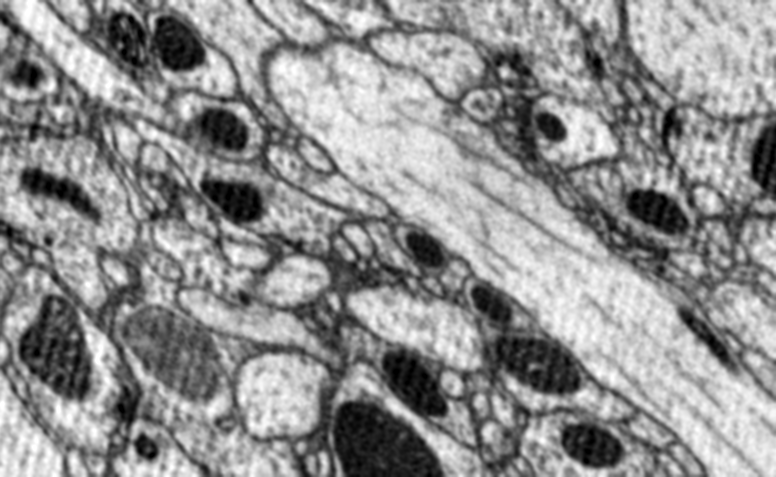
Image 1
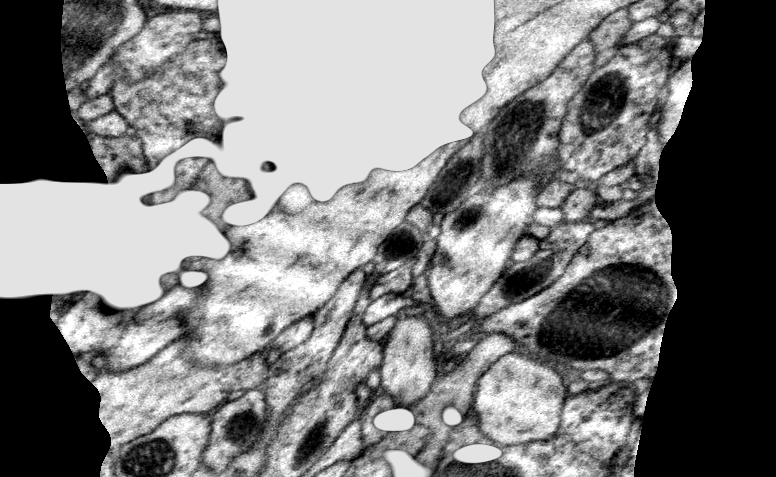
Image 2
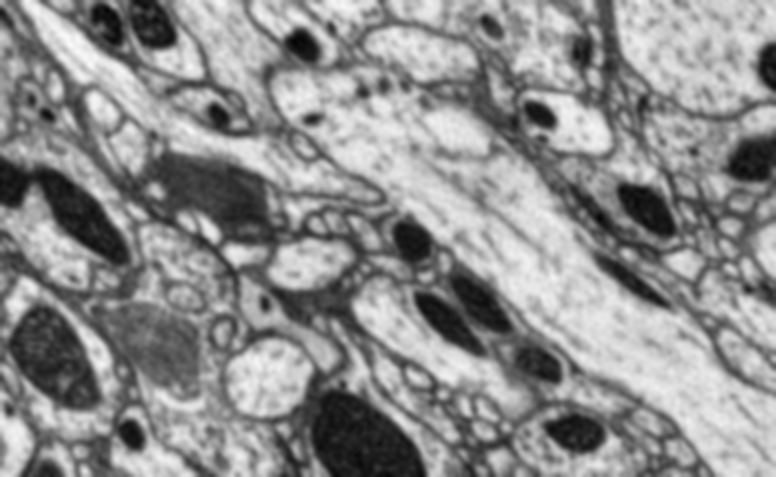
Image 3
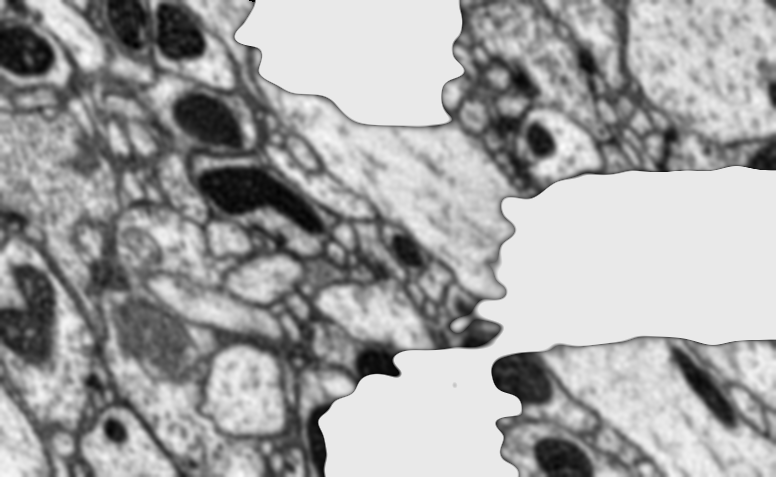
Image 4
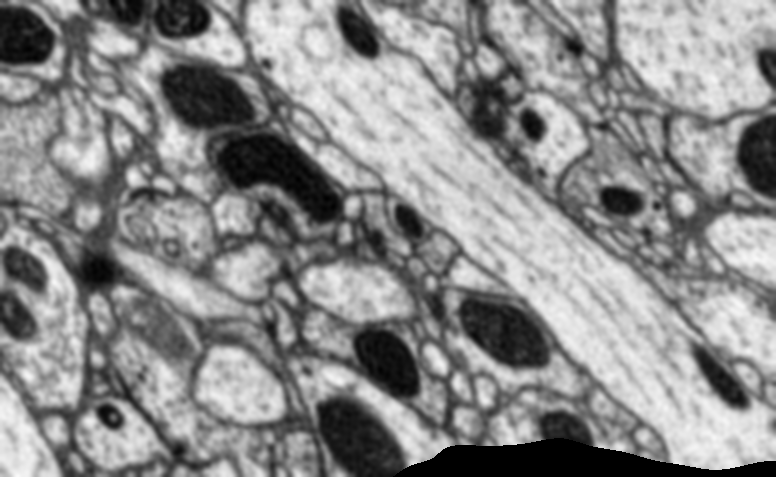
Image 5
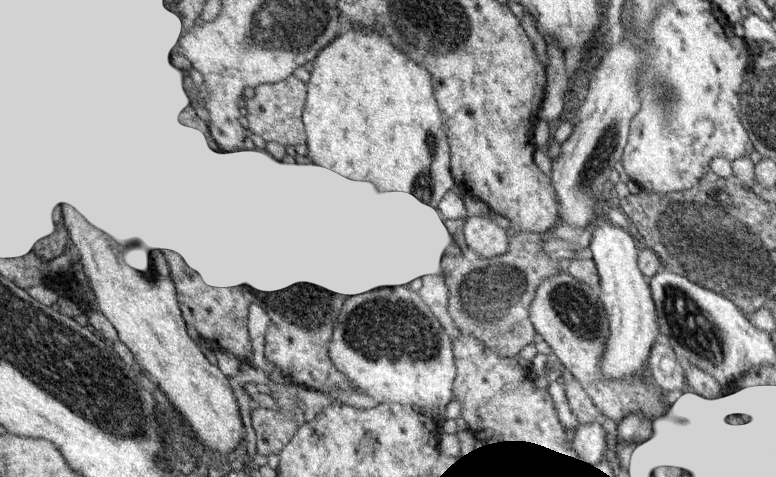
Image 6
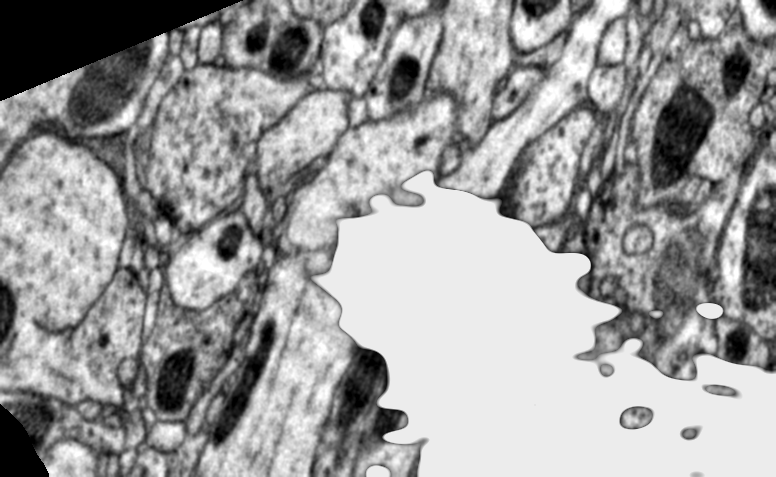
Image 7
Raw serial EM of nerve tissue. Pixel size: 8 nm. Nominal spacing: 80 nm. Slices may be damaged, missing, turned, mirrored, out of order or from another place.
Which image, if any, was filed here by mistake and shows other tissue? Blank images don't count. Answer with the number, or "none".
6

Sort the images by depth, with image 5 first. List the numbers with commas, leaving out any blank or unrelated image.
5, 4, 1, 2, 3, 7

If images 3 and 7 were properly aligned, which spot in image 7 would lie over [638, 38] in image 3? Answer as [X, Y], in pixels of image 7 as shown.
[108, 209]

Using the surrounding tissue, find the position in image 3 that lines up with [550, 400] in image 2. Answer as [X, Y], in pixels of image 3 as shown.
[260, 407]

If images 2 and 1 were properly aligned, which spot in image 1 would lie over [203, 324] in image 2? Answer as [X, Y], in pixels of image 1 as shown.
[316, 72]

